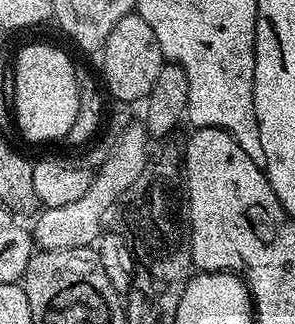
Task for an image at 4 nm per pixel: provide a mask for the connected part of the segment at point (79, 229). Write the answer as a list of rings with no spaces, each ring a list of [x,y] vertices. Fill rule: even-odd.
[[[130,124],[122,137],[115,145],[107,150],[107,157],[99,168],[95,170],[90,191],[81,195],[75,203],[66,203],[62,207],[41,208],[36,222],[30,225],[30,232],[37,250],[49,249],[50,251],[66,251],[67,249],[89,248],[99,238],[102,232],[100,224],[104,216],[112,209],[112,204],[117,204],[118,195],[128,192],[128,188],[142,175],[142,171],[149,163],[148,141],[150,134],[143,124]]]

